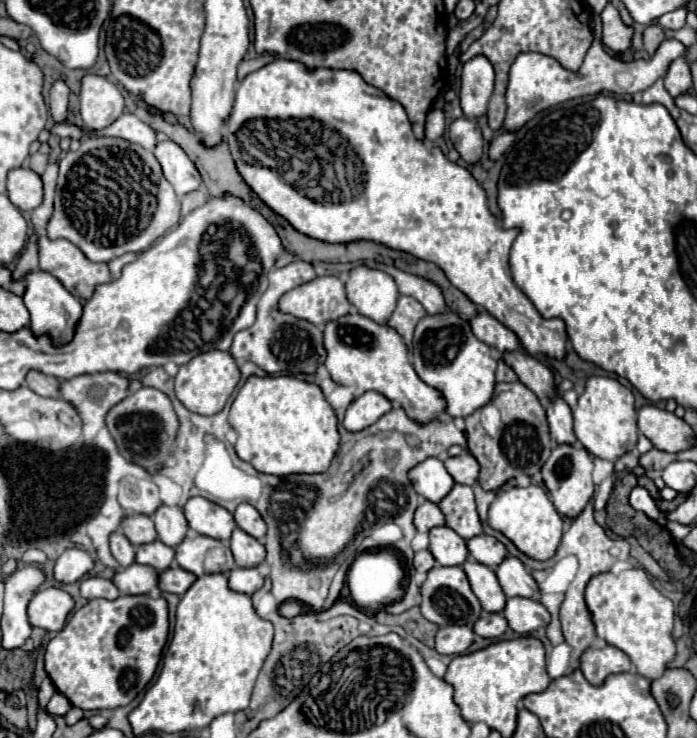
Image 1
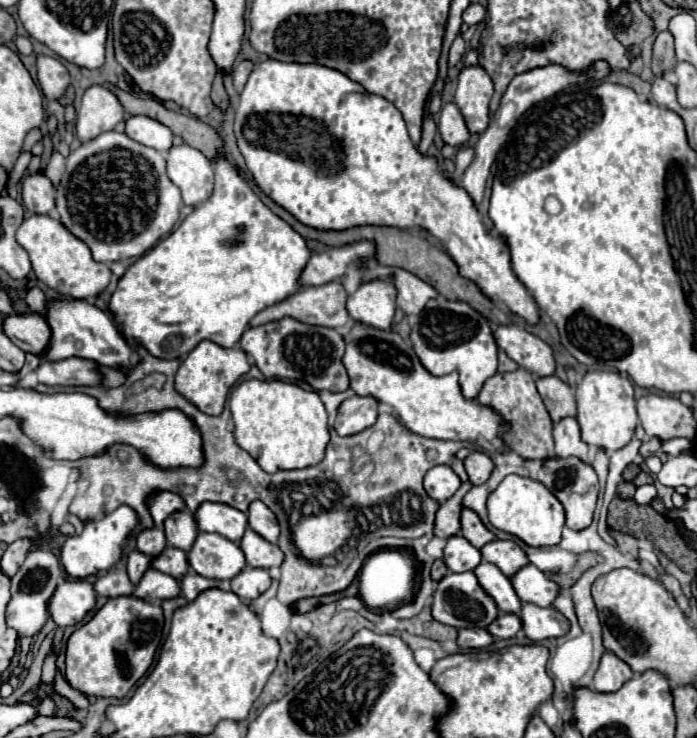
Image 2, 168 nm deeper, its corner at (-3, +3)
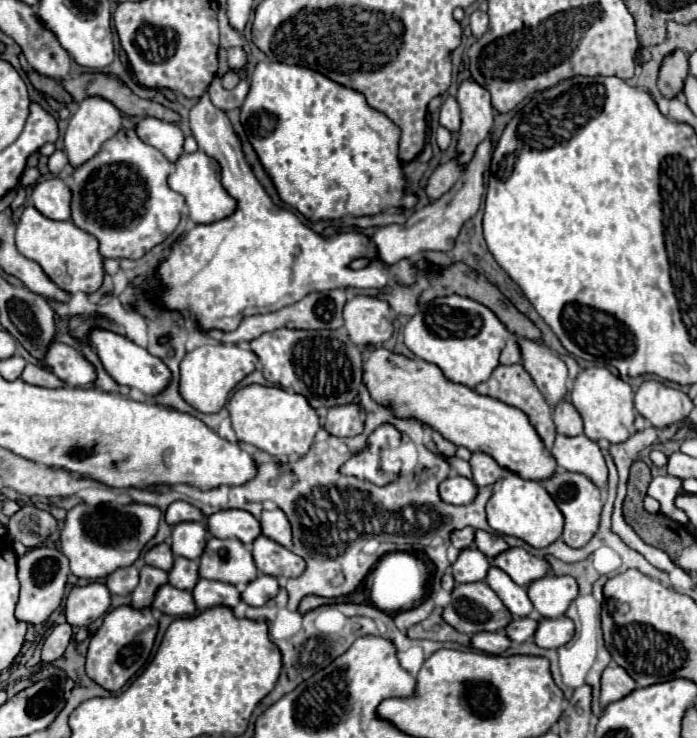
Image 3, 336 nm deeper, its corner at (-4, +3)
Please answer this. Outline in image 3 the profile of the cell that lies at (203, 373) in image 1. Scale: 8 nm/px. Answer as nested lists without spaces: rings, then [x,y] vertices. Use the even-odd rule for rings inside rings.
[[[205,344],[189,352],[181,362],[181,378],[179,378],[179,394],[199,412],[215,414],[219,412],[231,390],[253,370],[257,368],[257,356],[251,350],[243,350],[235,344]]]

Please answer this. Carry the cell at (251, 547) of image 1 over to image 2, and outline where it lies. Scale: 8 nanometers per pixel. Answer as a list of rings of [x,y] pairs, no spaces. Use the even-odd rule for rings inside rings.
[[[252,528],[246,530],[240,548],[246,556],[246,564],[252,568],[272,568],[284,562],[284,552],[276,544],[264,540]]]

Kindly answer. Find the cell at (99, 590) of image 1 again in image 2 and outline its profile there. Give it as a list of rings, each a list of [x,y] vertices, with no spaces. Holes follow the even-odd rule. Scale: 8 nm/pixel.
[[[120,566],[118,570],[114,572],[106,572],[104,576],[100,576],[96,582],[94,582],[94,590],[100,594],[100,596],[130,596],[132,590],[134,590],[134,584],[130,582],[128,574],[126,574],[126,568]]]

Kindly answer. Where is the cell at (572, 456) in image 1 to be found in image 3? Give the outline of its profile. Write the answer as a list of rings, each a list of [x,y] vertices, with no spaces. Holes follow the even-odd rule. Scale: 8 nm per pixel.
[[[557,470],[553,476],[541,480],[541,486],[553,496],[555,504],[559,506],[559,510],[565,516],[563,540],[571,548],[585,546],[599,528],[599,516],[601,516],[601,508],[603,508],[599,488],[585,474],[577,474],[577,472],[569,472],[569,470]]]

